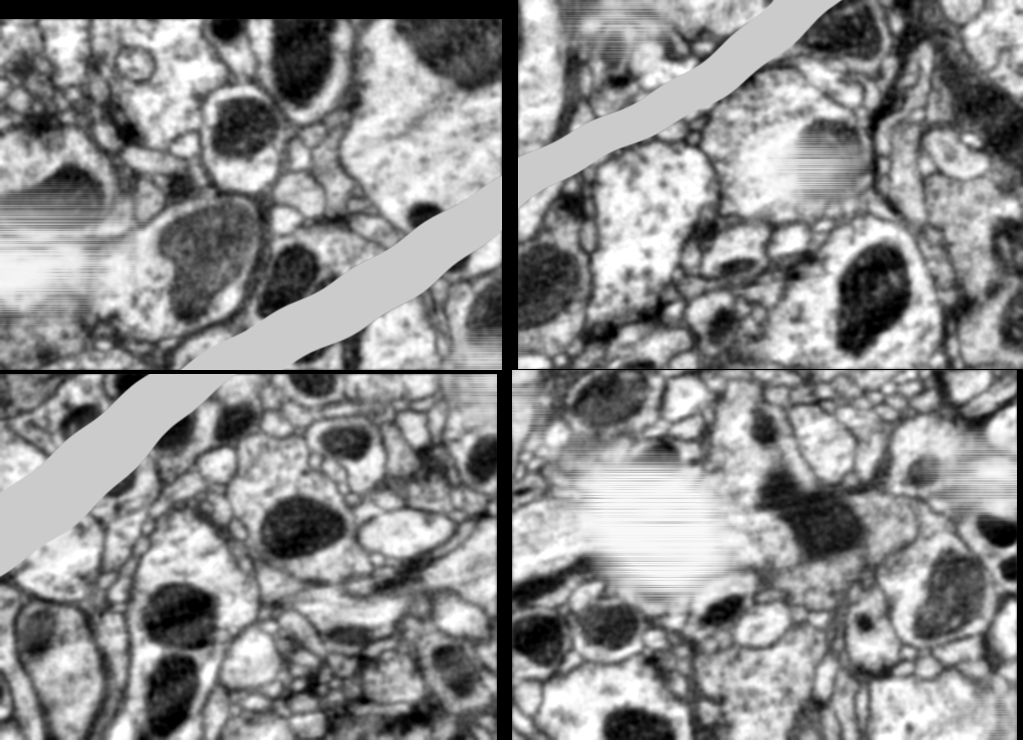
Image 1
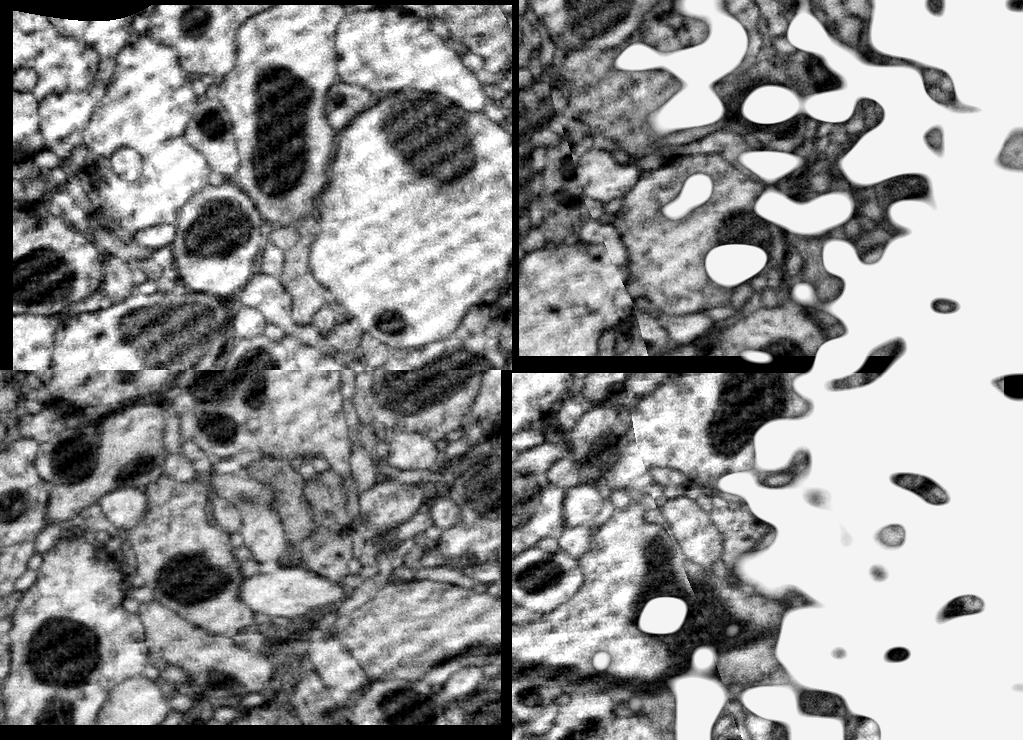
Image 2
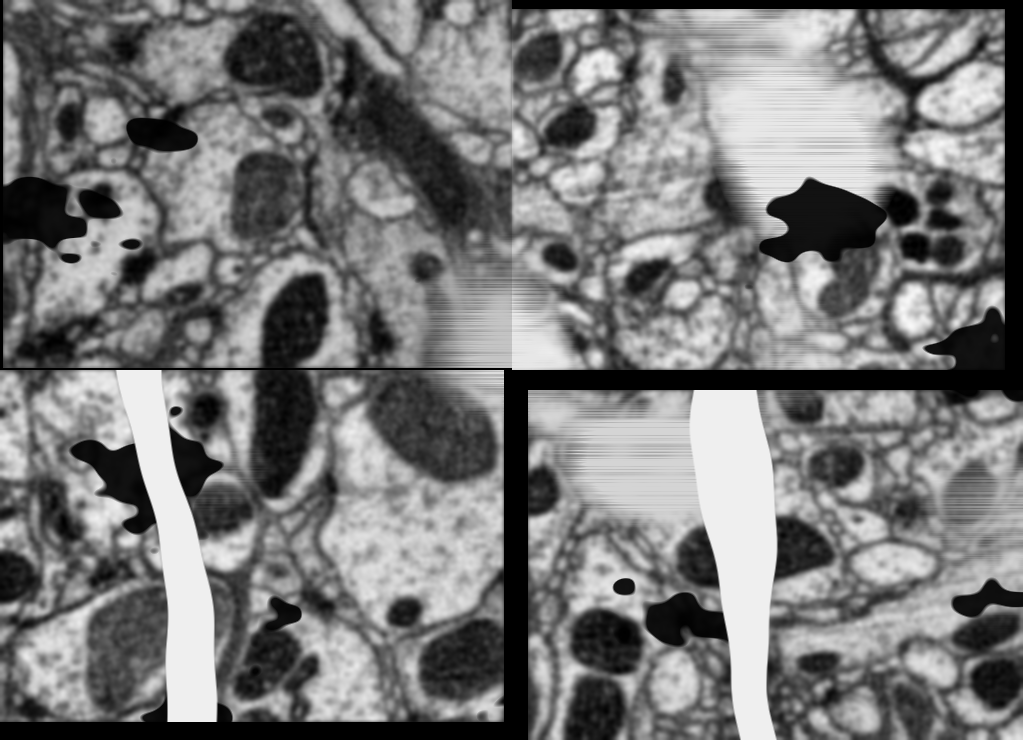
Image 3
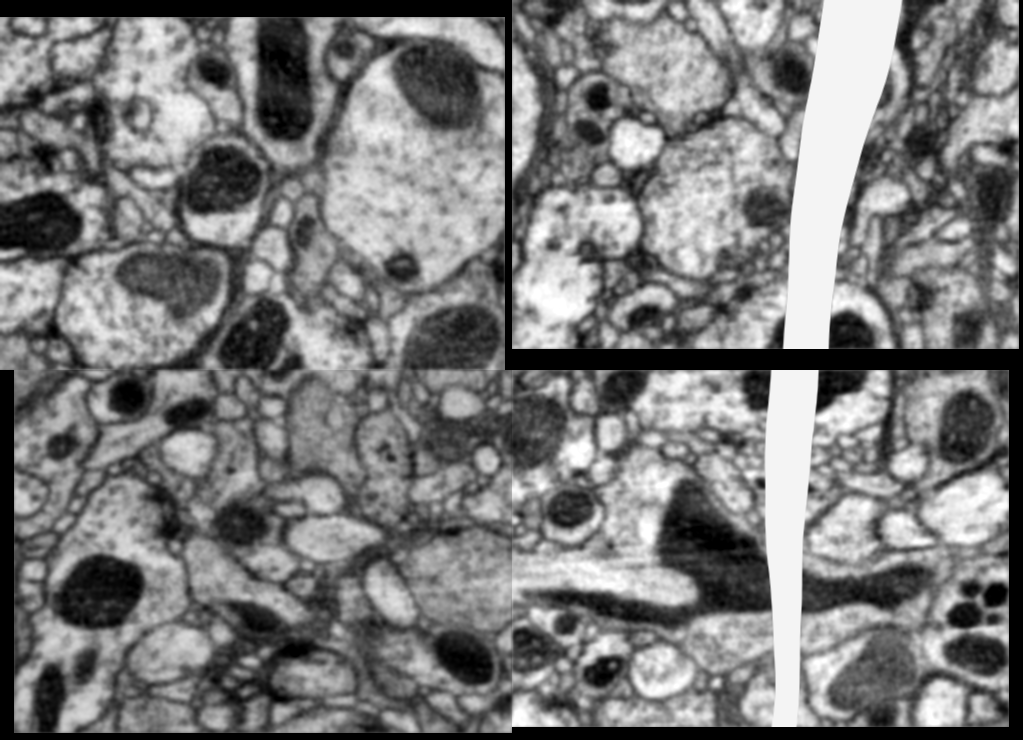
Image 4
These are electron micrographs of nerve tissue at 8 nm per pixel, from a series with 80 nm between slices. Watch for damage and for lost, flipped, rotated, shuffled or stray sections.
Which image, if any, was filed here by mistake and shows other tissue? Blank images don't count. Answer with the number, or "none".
none

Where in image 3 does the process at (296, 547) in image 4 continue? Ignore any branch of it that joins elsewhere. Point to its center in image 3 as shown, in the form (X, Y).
(886, 564)

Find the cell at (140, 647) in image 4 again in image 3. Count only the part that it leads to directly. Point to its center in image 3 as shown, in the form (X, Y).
(674, 688)

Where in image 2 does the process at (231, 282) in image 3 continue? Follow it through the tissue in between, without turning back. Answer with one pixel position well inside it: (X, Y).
(683, 330)

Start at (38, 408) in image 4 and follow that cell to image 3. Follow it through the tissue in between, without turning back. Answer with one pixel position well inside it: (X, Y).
(536, 499)

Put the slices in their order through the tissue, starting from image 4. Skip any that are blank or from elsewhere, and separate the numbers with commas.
4, 2, 1, 3

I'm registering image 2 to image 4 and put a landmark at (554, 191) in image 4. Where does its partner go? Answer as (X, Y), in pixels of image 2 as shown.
(536, 257)

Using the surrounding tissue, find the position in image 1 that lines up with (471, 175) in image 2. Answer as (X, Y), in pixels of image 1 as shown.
(492, 66)

